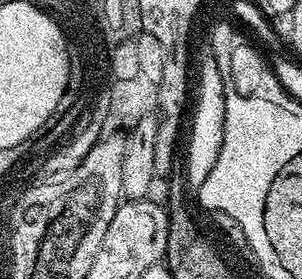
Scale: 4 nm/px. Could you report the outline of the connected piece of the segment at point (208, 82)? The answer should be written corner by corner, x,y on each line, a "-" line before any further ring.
204,39
198,45
198,61
200,71
198,73
198,97
194,99
192,108
195,111
190,115
190,133
184,155
185,169
187,171
185,194
196,195
206,179
206,175
213,169
221,153
221,143
225,135
225,95
222,83
221,71
218,69
217,57
213,53
211,40

